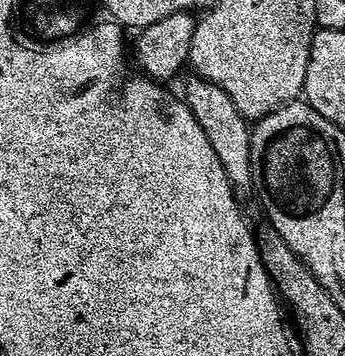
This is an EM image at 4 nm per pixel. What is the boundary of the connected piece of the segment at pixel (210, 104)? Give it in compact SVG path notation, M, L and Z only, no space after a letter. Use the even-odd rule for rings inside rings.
M191 75L186 84L184 99L192 110L196 122L200 122L200 130L208 134L208 142L212 142L212 150L216 150L216 158L220 158L220 166L224 166L224 174L228 174L228 182L235 193L250 192L254 187L252 166L250 165L250 130L251 125L236 110L236 102L228 98L228 94L220 86Z

